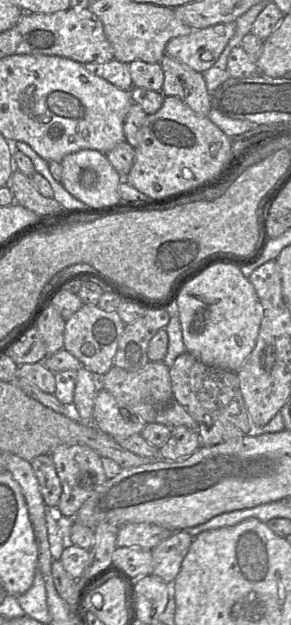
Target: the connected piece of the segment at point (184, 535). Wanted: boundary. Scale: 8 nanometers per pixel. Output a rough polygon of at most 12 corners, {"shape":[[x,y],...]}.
{"shape":[[174,532],[151,549],[152,575],[172,584],[193,537]]}

